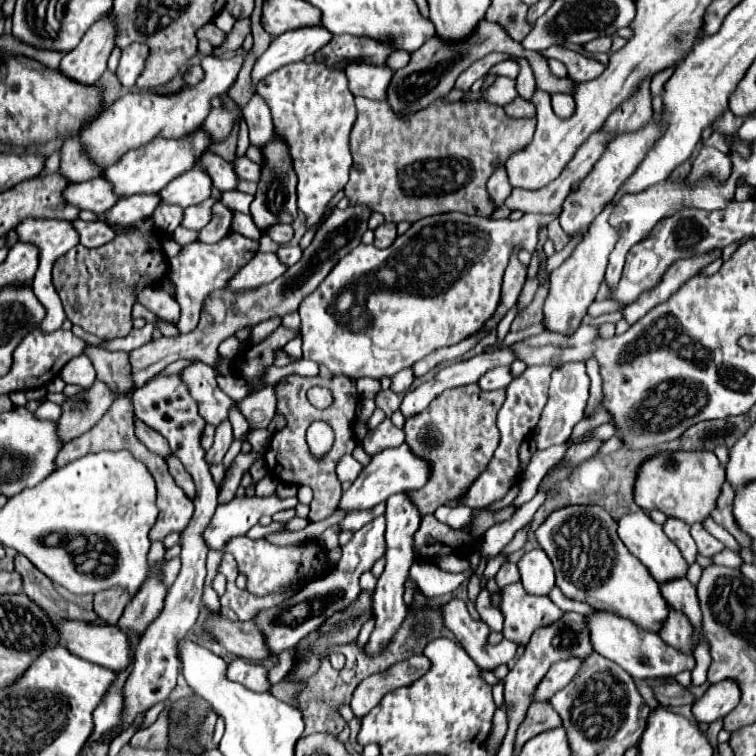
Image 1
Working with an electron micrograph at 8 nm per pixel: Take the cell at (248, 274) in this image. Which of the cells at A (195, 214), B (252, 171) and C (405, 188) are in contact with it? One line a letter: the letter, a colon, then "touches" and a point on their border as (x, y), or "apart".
A: apart
B: apart
C: apart

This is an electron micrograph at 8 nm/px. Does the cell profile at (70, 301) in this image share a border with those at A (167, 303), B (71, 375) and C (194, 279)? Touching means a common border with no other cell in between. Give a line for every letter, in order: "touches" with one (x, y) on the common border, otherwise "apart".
A: touches (145, 288)
B: apart
C: touches (169, 267)

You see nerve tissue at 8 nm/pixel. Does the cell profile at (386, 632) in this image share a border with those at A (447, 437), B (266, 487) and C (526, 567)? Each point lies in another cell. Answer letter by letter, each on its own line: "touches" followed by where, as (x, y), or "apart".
A: touches (413, 503)
B: apart
C: apart

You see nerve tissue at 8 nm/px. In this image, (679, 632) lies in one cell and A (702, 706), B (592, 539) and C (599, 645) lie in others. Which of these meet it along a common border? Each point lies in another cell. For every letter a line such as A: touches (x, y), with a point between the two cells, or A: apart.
A: apart
B: touches (663, 619)
C: touches (673, 646)

